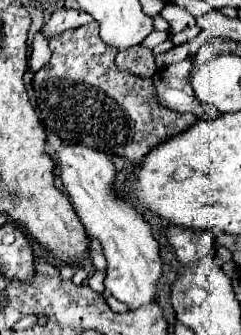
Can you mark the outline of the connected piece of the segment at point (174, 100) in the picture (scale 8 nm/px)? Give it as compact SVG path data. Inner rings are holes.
M191 60L175 62L165 68L159 68L155 72L153 86L155 86L155 98L161 102L161 106L175 110L175 112L189 112L195 114L199 120L211 120L217 118L219 112L213 110L209 104L201 102L193 88L187 82L187 74L191 68Z

